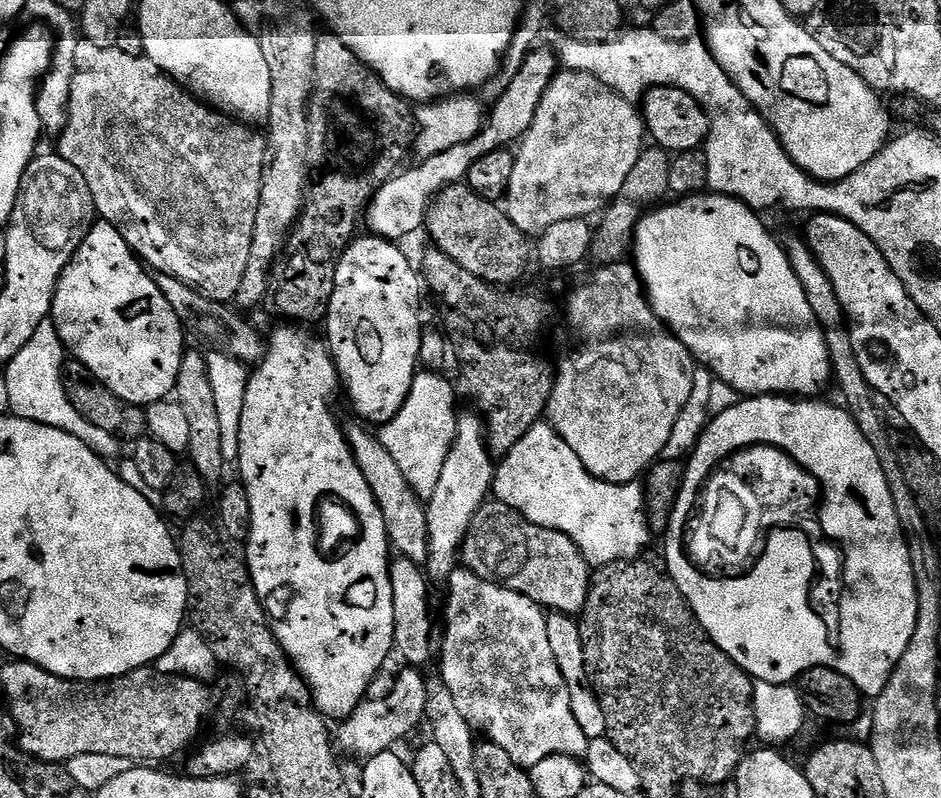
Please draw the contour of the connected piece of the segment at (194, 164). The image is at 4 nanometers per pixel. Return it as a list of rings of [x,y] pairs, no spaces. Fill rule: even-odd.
[[[81,39],[78,50],[74,50],[74,70],[70,86],[70,102],[68,103],[68,124],[58,137],[59,155],[66,158],[86,178],[90,186],[90,194],[94,198],[99,219],[106,224],[113,224],[126,238],[132,251],[153,273],[162,276],[173,276],[176,280],[186,282],[191,288],[201,292],[210,300],[232,302],[236,299],[236,291],[242,282],[242,274],[246,274],[246,262],[250,258],[250,242],[254,238],[254,218],[258,214],[258,202],[262,190],[262,174],[264,162],[268,159],[268,141],[263,131],[255,132],[255,127],[241,122],[207,104],[192,95],[179,80],[172,79],[147,56],[131,57],[115,46],[99,48],[94,42]]]

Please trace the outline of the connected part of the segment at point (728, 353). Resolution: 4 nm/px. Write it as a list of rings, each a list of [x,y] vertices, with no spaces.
[[[709,191],[707,194],[685,196],[677,199],[676,204],[665,203],[642,217],[636,228],[634,237],[634,263],[640,280],[644,283],[647,298],[652,303],[660,321],[665,328],[677,336],[690,350],[693,360],[712,371],[713,377],[724,384],[729,384],[739,395],[744,398],[753,396],[790,396],[793,398],[816,398],[821,395],[827,384],[834,380],[832,362],[828,347],[824,341],[824,329],[814,318],[814,310],[810,310],[810,302],[806,302],[806,290],[802,290],[802,282],[798,282],[798,274],[794,274],[794,266],[790,266],[788,256],[784,253],[784,245],[768,233],[768,228],[763,224],[761,217],[747,204],[737,200],[735,196],[722,196],[718,192]]]

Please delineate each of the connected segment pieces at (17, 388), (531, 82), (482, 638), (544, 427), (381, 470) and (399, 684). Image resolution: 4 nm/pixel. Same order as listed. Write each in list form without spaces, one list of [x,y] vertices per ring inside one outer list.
[[[50,318],[46,319],[3,371],[9,393],[9,413],[23,420],[66,430],[67,433],[74,434],[80,441],[85,442],[90,450],[94,450],[96,456],[114,460],[122,447],[119,437],[99,429],[74,410],[73,404],[69,402],[65,393],[63,383],[65,363],[66,349],[57,332],[56,324]]]
[[[544,46],[534,47],[522,63],[522,70],[514,77],[514,82],[507,87],[497,104],[491,105],[486,119],[480,129],[480,135],[470,138],[470,142],[462,142],[462,146],[453,146],[450,150],[442,150],[442,154],[423,157],[413,168],[405,167],[391,176],[380,187],[366,209],[366,228],[373,236],[381,236],[383,240],[403,241],[403,236],[425,227],[428,207],[439,192],[452,184],[461,183],[467,177],[470,166],[478,162],[486,154],[494,154],[494,150],[508,148],[524,139],[534,122],[534,114],[538,110],[538,102],[542,102],[542,94],[550,86],[558,71],[558,56]]]
[[[457,570],[448,577],[446,581],[448,587],[448,605],[444,608],[444,624],[448,629],[444,632],[444,641],[438,644],[438,664],[440,660],[439,679],[448,687],[450,695],[454,697],[454,702],[461,712],[462,718],[470,722],[470,726],[477,733],[485,732],[487,743],[502,746],[506,754],[516,765],[525,770],[531,770],[542,762],[542,758],[547,756],[574,756],[577,758],[587,757],[588,742],[586,734],[582,734],[582,726],[578,726],[578,721],[574,719],[574,710],[570,710],[570,690],[562,678],[562,670],[558,670],[558,662],[554,662],[554,650],[550,650],[550,637],[546,635],[546,622],[548,616],[545,609],[539,604],[535,604],[530,598],[526,598],[521,592],[515,592],[509,588],[501,588],[499,584],[491,584],[488,580],[478,578],[478,574],[467,570]]]
[[[536,424],[495,465],[491,495],[518,510],[539,528],[566,534],[582,550],[589,565],[603,566],[645,555],[654,533],[644,512],[644,489],[639,483],[611,484],[594,478],[578,454],[562,442],[551,424]]]
[[[355,423],[344,428],[344,436],[356,456],[358,470],[362,470],[362,478],[366,478],[366,486],[370,486],[378,502],[378,510],[382,510],[389,545],[410,562],[421,566],[427,565],[428,510],[425,501],[420,499],[420,495],[410,486],[410,482],[406,482],[406,477],[402,475],[402,470],[398,470],[393,456],[387,452],[386,446],[382,446],[379,435],[369,430],[363,423]]]
[[[404,670],[401,676],[395,677],[395,687],[381,701],[365,699],[343,721],[338,732],[338,744],[352,756],[369,758],[395,749],[399,740],[404,740],[416,727],[421,727],[428,698],[428,680],[420,677],[416,670]]]

